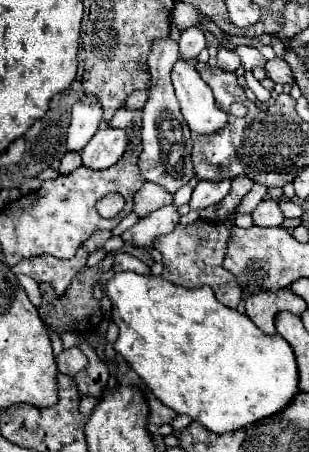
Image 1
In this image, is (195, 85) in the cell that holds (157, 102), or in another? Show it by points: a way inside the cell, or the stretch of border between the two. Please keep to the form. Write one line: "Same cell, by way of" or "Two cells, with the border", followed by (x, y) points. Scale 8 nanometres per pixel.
Two cells, with the border (180, 59), (173, 66), (171, 80), (185, 124), (188, 124), (191, 134), (194, 135)

